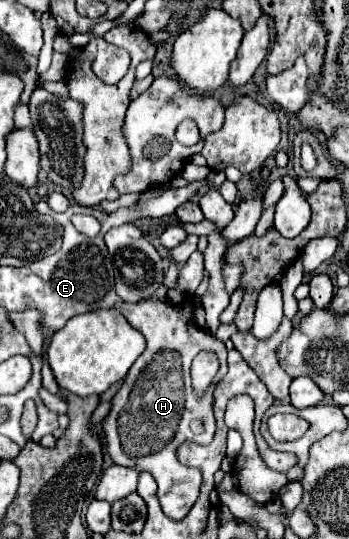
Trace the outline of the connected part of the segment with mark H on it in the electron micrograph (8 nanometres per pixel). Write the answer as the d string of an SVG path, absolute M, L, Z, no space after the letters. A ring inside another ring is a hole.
M171 263L165 273L165 283L155 297L137 305L121 305L121 313L137 331L143 333L147 347L129 369L127 379L113 397L113 407L103 423L113 463L135 471L149 471L157 481L157 497L163 512L176 521L189 513L201 487L201 471L181 465L177 459L177 449L185 441L209 445L213 439L214 384L227 373L227 349L215 335L193 325L193 309L185 309L189 297L177 289L177 273L179 267ZM199 351L217 353L221 363L212 387L206 390L201 401L193 395L189 375L191 361Z

